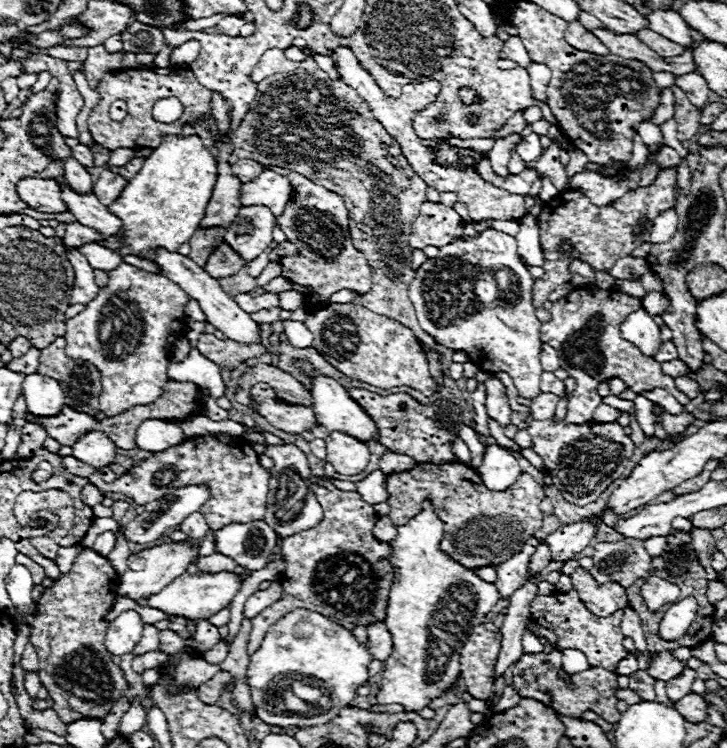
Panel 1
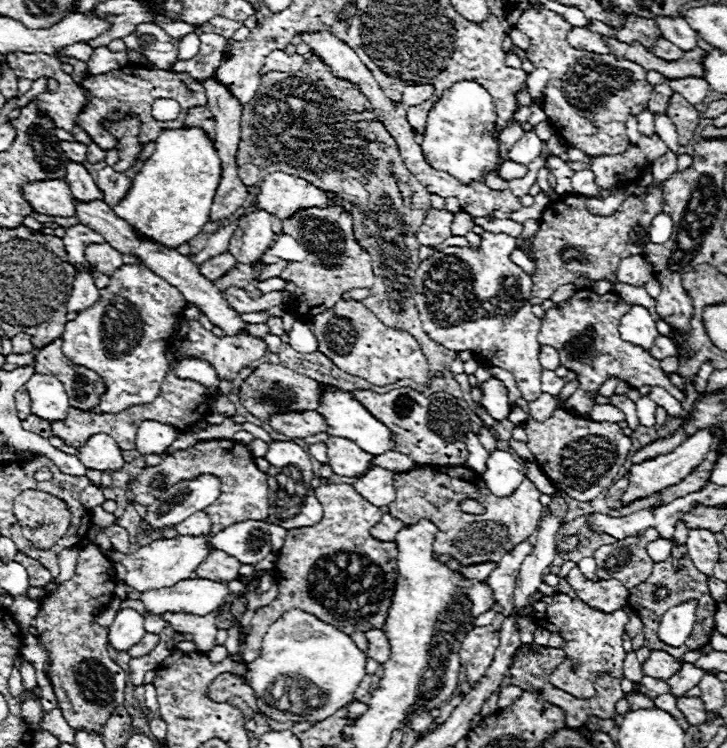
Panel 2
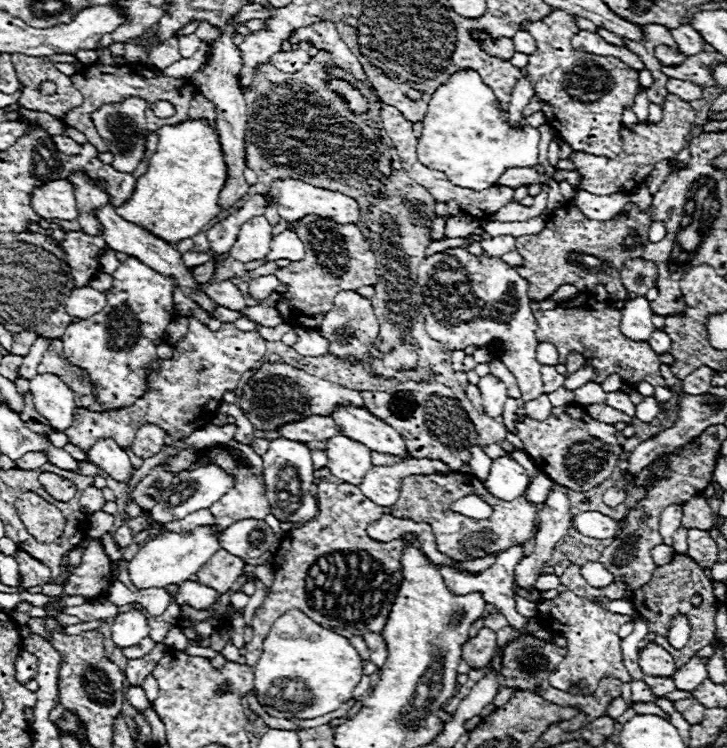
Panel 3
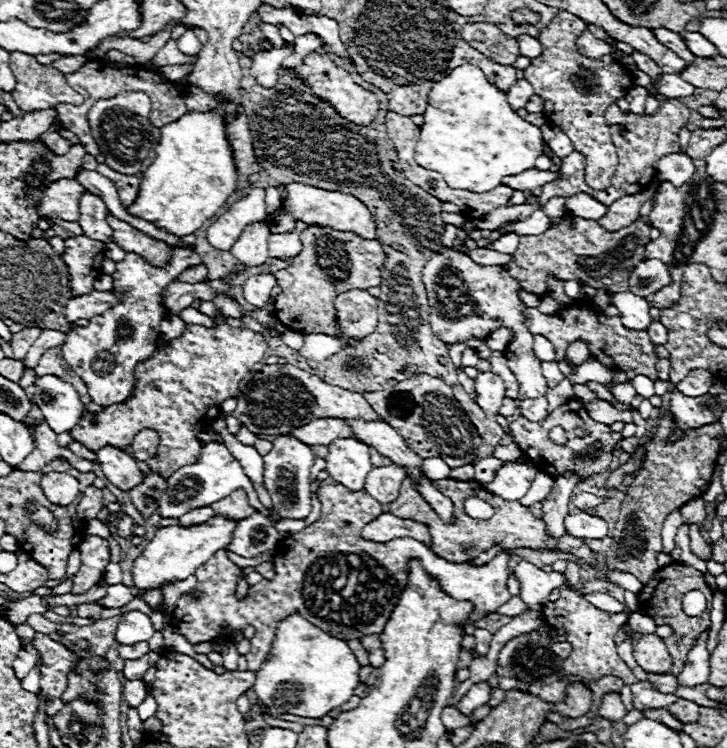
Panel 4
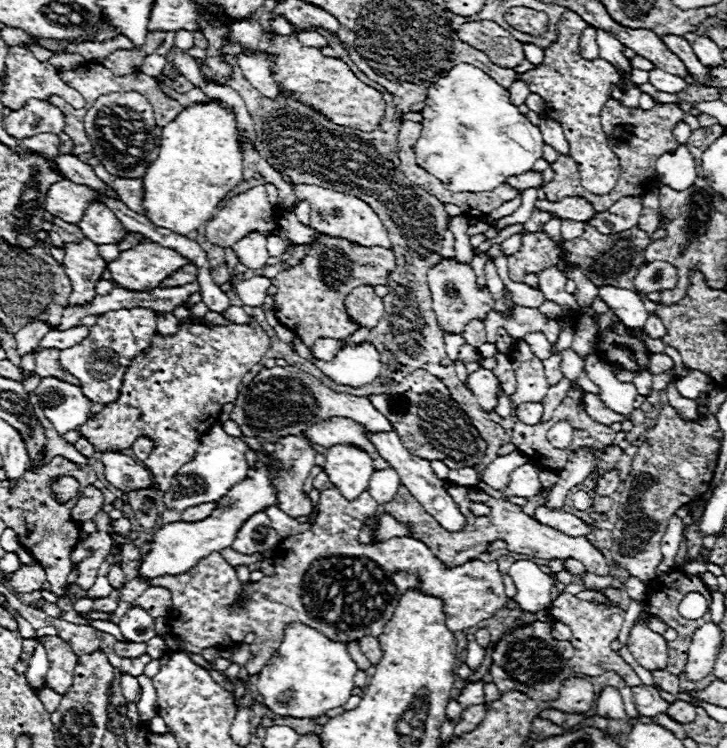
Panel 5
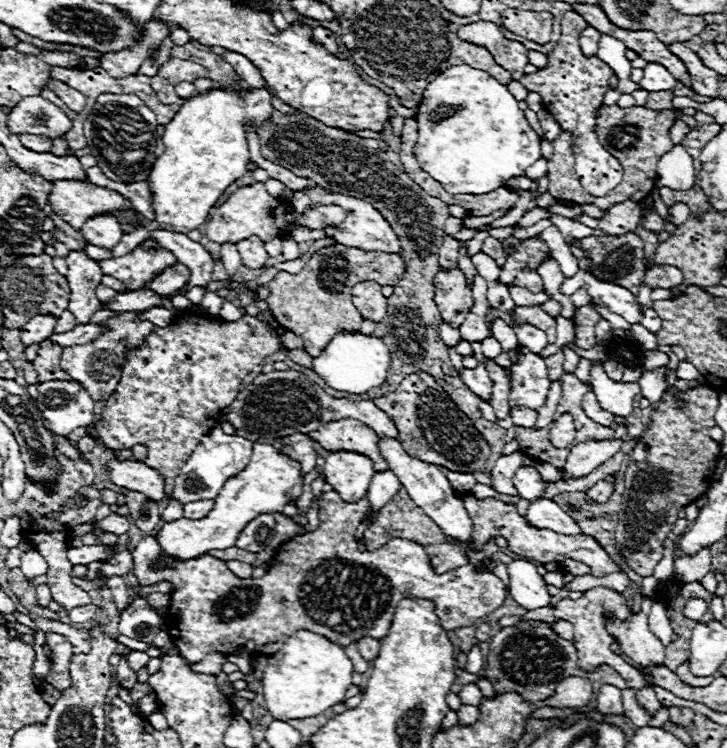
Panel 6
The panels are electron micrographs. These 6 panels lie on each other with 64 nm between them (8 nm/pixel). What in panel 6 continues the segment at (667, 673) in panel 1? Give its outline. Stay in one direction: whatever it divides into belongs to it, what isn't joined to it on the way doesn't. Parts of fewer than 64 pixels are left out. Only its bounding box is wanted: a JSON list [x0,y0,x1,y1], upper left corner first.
[608,597,664,668]

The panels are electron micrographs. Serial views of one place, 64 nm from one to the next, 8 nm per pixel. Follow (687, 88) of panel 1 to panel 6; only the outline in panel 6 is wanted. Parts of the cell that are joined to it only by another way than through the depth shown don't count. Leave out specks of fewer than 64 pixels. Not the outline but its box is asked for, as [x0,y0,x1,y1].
[640,62,678,92]

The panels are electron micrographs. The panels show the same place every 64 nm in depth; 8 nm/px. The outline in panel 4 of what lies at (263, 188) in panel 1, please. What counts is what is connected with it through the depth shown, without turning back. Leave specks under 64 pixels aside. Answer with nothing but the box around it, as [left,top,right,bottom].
[282,182,376,240]

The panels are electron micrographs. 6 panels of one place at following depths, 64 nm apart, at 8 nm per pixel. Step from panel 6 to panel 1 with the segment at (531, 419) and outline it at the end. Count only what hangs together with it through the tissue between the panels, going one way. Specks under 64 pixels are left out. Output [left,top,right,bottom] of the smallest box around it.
[530,392,560,420]

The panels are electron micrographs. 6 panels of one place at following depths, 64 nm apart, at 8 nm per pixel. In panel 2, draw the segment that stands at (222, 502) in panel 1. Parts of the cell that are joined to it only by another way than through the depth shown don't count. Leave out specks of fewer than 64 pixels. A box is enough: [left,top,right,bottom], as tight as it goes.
[128,440,268,534]

